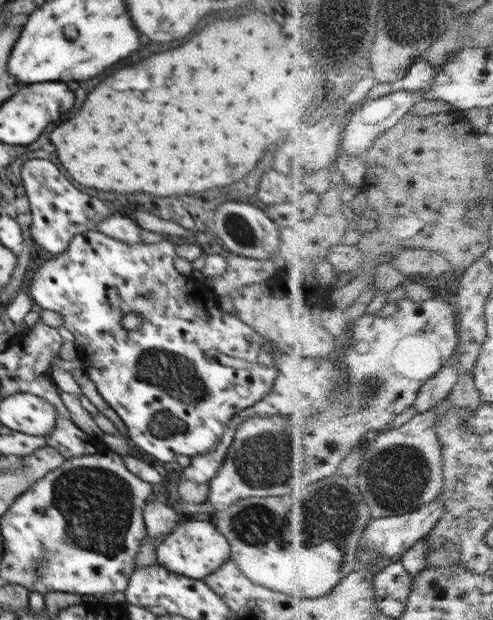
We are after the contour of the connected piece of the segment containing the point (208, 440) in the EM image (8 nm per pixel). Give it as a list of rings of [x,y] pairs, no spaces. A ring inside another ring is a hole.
[[[87,231],[75,235],[66,250],[54,256],[42,259],[39,265],[35,265],[26,277],[26,288],[29,296],[37,306],[43,310],[52,310],[63,315],[63,326],[74,334],[74,343],[77,345],[79,360],[85,365],[84,373],[95,384],[95,389],[102,396],[104,401],[119,415],[123,424],[129,432],[129,441],[135,445],[140,452],[147,452],[146,456],[155,456],[161,462],[176,461],[177,456],[198,456],[213,451],[227,423],[235,414],[241,412],[241,408],[249,408],[261,400],[273,386],[279,370],[275,368],[275,356],[271,342],[258,332],[255,332],[251,325],[245,324],[234,313],[225,313],[219,308],[219,297],[213,294],[211,288],[201,281],[196,281],[192,276],[183,276],[175,270],[173,260],[176,255],[176,241],[161,240],[158,243],[125,244],[99,232]],[[135,312],[143,318],[139,329],[125,329],[121,325],[123,316]]]

